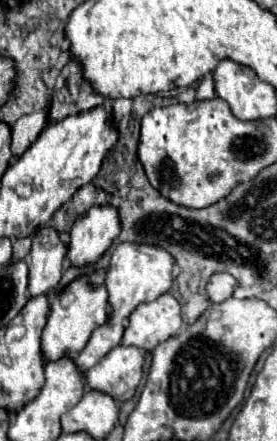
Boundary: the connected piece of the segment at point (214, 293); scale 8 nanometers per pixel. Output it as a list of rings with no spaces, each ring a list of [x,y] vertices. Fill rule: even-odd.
[[[214,274],[206,284],[206,296],[212,304],[220,304],[232,296],[236,280],[230,274]]]

